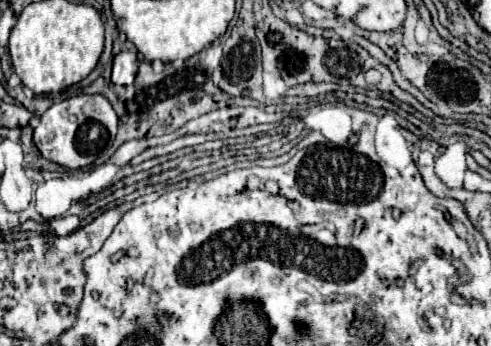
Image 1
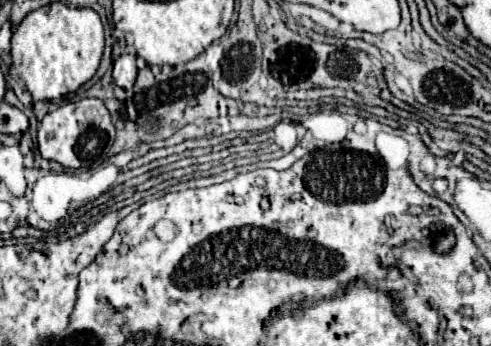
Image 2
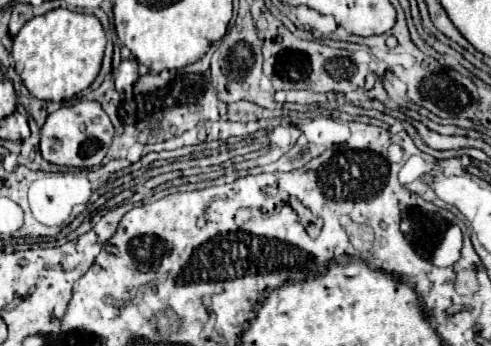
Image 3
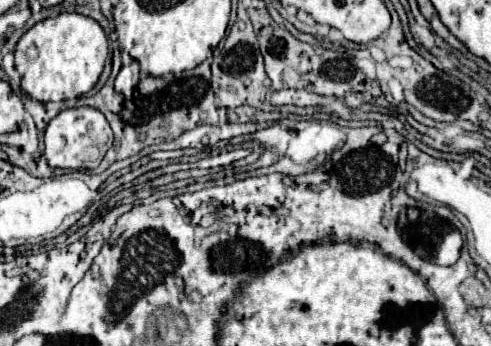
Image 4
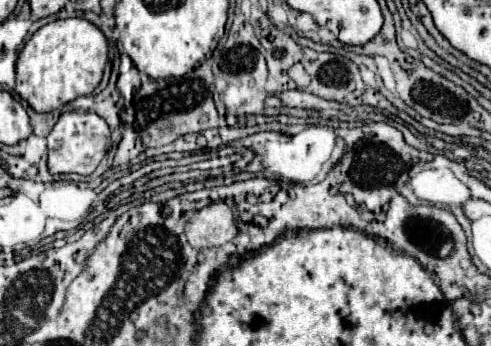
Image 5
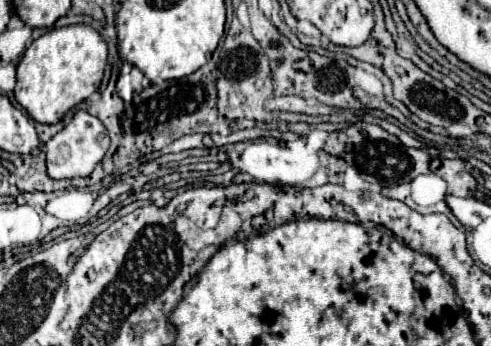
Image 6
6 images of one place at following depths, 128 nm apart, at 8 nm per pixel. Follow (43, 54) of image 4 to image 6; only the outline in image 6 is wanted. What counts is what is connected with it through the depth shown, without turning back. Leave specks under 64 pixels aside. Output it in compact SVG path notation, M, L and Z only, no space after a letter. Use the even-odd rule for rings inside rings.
M74 24L54 28L34 40L18 64L18 82L14 88L16 102L40 124L60 122L70 108L84 102L98 90L106 68L106 42L86 26Z

